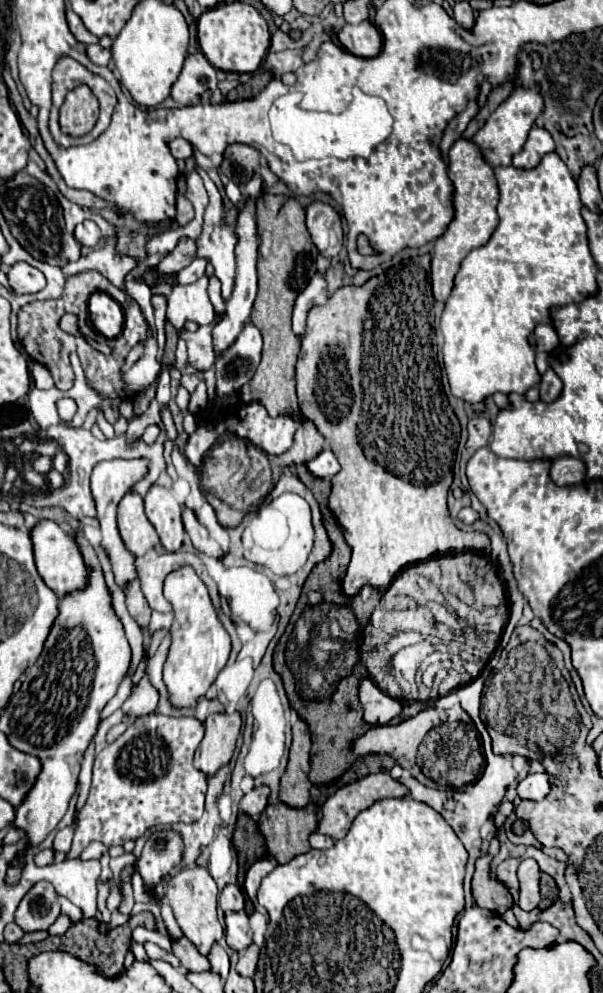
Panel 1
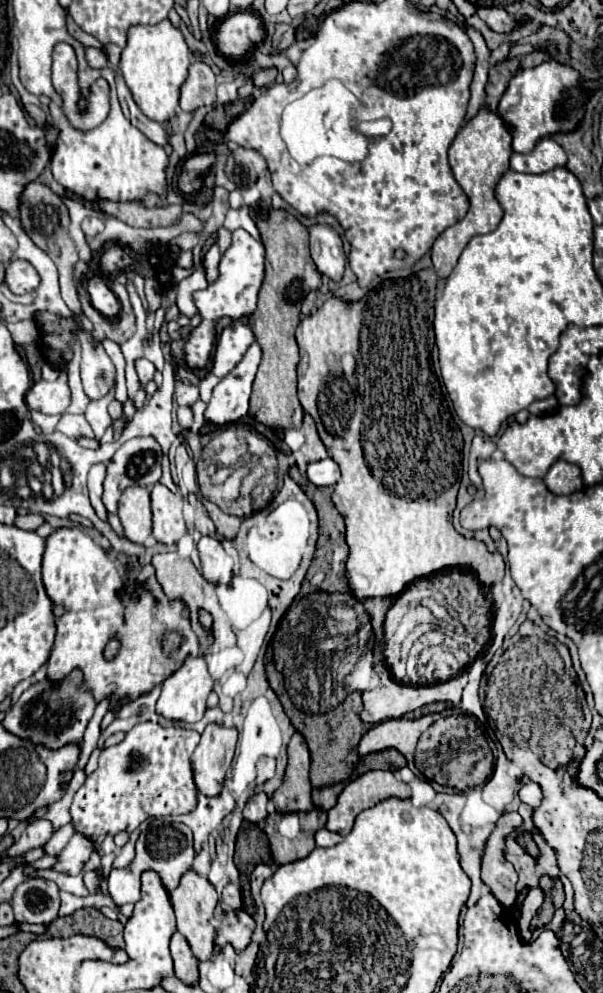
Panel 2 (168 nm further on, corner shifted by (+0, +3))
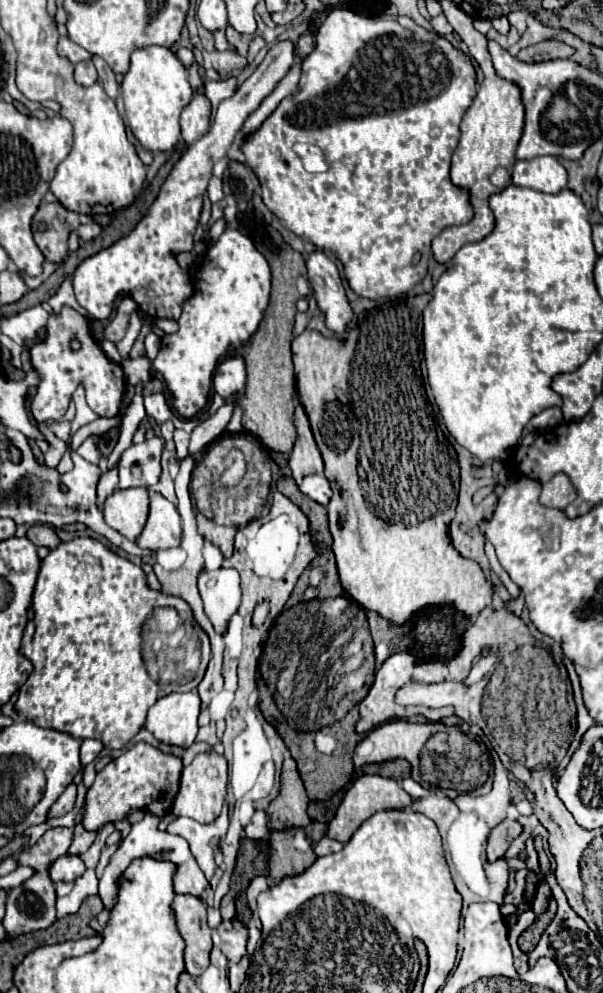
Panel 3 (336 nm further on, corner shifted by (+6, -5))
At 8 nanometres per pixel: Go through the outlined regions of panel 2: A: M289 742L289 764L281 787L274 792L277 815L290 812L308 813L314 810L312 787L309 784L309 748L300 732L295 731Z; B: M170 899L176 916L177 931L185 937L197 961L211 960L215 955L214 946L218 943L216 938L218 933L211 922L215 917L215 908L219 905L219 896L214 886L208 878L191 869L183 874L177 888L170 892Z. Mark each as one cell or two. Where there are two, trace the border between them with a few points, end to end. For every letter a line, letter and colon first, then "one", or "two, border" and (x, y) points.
A: one
B: one

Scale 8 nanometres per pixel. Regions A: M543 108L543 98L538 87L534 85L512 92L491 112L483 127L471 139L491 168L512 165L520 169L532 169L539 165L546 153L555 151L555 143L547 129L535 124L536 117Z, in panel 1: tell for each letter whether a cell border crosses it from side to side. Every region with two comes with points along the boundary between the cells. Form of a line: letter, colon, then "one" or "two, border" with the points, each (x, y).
A: two, border (534, 123), (529, 129), (521, 148), (511, 158), (512, 164)

